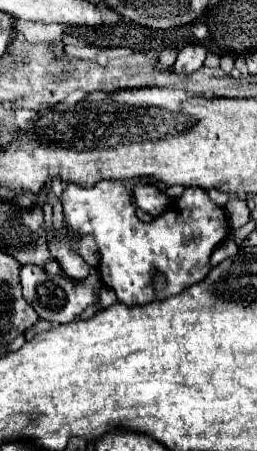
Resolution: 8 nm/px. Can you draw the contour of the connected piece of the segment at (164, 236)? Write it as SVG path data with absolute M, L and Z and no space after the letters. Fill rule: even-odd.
M104 180L92 188L68 184L60 200L68 228L80 236L92 234L96 238L100 252L98 276L102 284L112 288L118 300L126 306L164 300L200 282L210 272L212 250L230 232L224 208L216 206L202 188L186 188L178 202L170 204L164 214L148 224L138 220L132 206L132 194L120 182ZM154 270L160 270L168 280L168 288L164 292L152 290Z

